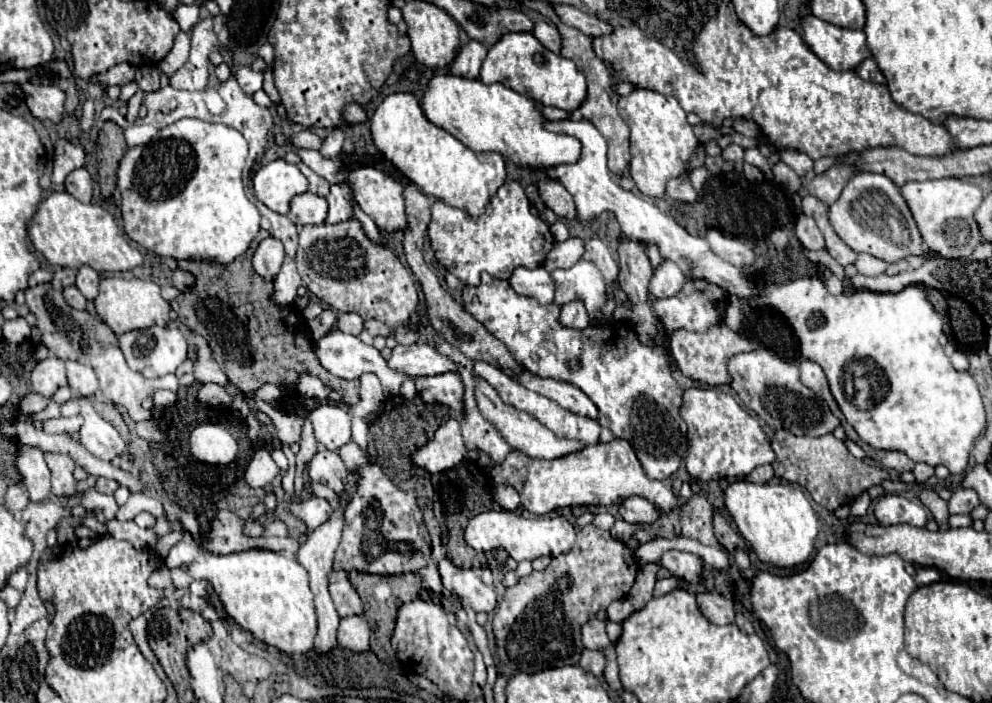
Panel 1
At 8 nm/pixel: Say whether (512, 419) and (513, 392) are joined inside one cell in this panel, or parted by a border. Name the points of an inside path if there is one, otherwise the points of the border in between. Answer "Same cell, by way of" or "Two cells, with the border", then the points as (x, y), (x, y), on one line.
Two cells, with the border (478, 376), (484, 378), (497, 390), (505, 404), (510, 404), (517, 410), (530, 414), (535, 420), (538, 420), (543, 426), (551, 430)

